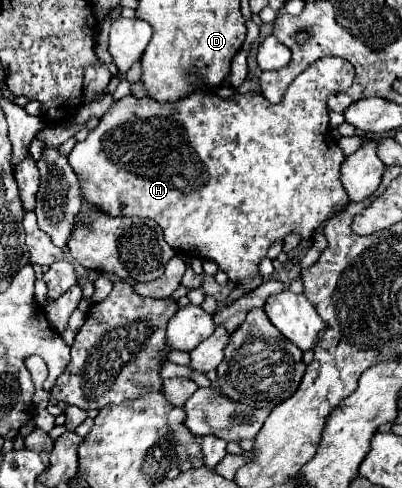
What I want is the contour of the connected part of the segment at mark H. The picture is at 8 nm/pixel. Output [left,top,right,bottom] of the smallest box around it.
[68,57,354,283]

